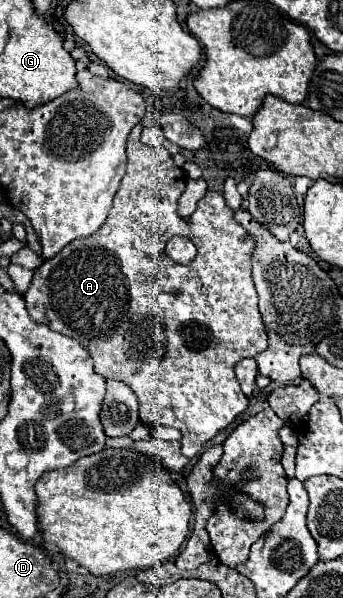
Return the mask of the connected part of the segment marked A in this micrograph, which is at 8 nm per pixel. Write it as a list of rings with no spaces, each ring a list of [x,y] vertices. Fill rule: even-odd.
[[[136,125],[128,137],[126,175],[102,229],[90,237],[74,239],[54,259],[46,259],[34,271],[24,301],[32,319],[78,339],[90,351],[96,373],[122,381],[136,393],[142,423],[180,429],[182,453],[198,457],[208,441],[248,407],[234,365],[268,347],[252,281],[254,241],[234,221],[234,211],[226,207],[218,191],[208,191],[198,203],[192,221],[182,221],[178,217],[178,197],[184,193],[184,171],[172,163],[164,147],[142,145],[140,133],[142,125]],[[176,235],[188,237],[198,249],[198,255],[188,265],[174,263],[164,251],[166,241]]]

